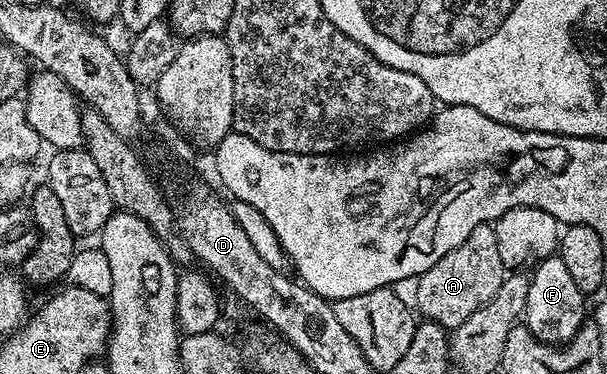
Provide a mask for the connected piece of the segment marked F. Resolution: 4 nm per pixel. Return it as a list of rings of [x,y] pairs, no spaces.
[[[560,255],[547,256],[531,269],[528,276],[523,323],[528,325],[530,334],[534,334],[534,338],[538,338],[544,344],[557,346],[567,344],[576,337],[580,327],[586,323],[584,300],[586,300],[585,292],[578,290],[574,277],[566,271]]]

